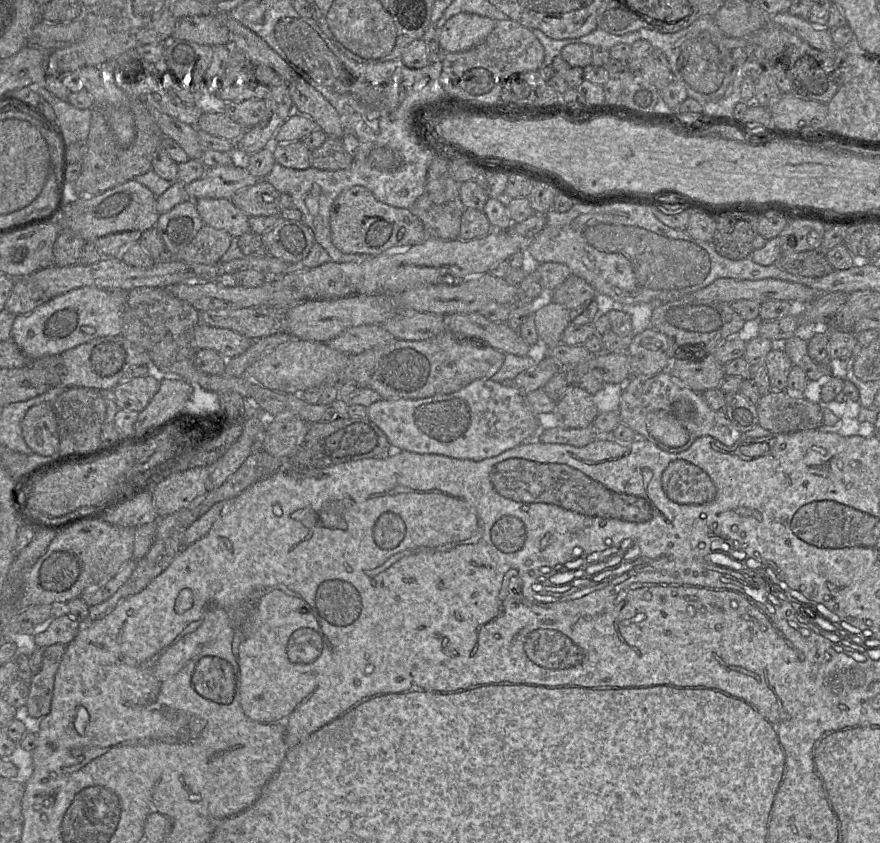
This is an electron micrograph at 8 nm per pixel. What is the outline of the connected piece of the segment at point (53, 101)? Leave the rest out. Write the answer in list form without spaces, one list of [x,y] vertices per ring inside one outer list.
[[[44,86],[35,87],[38,94],[44,98],[53,108],[56,121],[62,130],[65,142],[68,146],[77,141],[87,141],[92,109],[78,109],[68,101],[63,101],[48,91]]]

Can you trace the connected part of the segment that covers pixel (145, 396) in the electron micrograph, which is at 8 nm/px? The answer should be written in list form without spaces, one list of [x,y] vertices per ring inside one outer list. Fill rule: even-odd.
[[[142,376],[119,383],[114,389],[114,401],[120,410],[141,412],[149,404],[160,386],[153,376]]]

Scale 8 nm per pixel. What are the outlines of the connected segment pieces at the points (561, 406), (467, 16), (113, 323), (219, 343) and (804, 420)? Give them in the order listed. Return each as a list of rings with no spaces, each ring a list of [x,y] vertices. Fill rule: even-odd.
[[[573,386],[557,401],[554,414],[558,427],[583,429],[592,425],[599,411],[592,394]]]
[[[460,12],[449,18],[436,34],[446,52],[461,52],[484,41],[496,22],[486,16]]]
[[[91,286],[53,297],[32,312],[16,316],[11,340],[28,357],[41,358],[62,353],[99,337],[121,335],[128,292]]]
[[[199,323],[193,331],[193,346],[197,350],[215,350],[226,360],[243,354],[252,343],[252,339],[242,334],[202,323]]]
[[[772,390],[768,394],[761,396],[756,404],[758,425],[775,434],[824,428],[822,404],[810,401],[805,395],[793,394],[787,390]]]

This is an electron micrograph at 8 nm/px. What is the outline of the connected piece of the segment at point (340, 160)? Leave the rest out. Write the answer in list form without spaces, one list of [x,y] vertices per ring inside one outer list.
[[[328,137],[320,147],[311,151],[311,167],[320,170],[342,170],[350,167],[353,158],[354,157],[344,149],[341,138]]]

